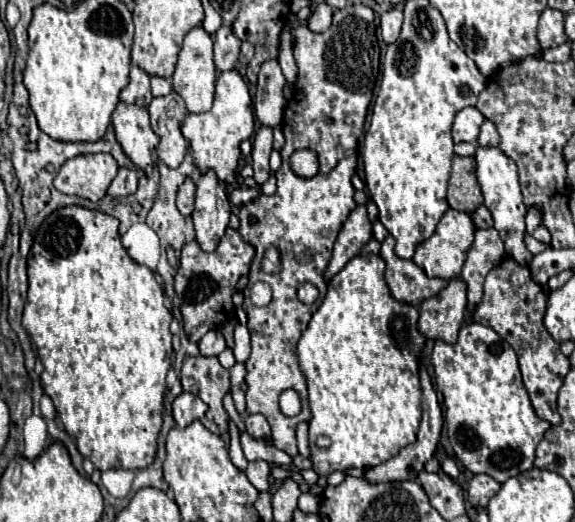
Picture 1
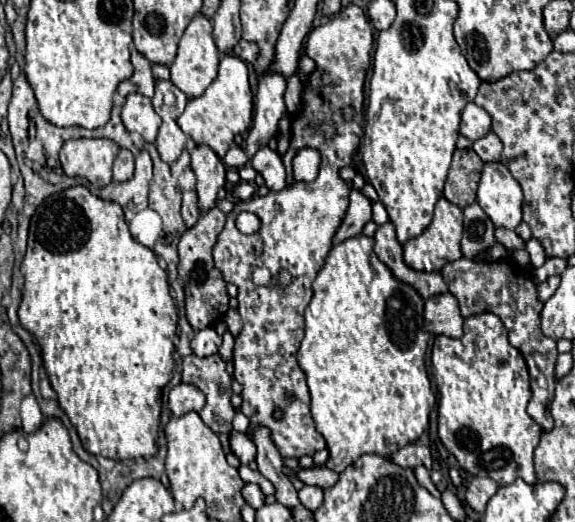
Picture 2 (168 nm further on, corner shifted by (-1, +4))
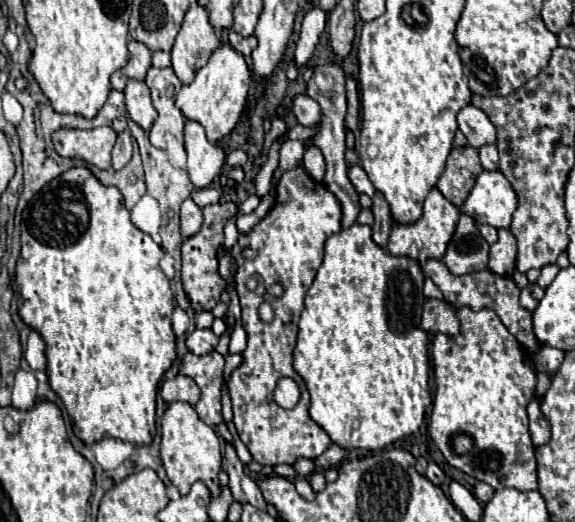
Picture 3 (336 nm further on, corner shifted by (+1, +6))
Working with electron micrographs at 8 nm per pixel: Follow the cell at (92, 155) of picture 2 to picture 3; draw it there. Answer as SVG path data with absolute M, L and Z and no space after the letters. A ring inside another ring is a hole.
M110 127L98 129L60 129L52 135L54 147L62 157L84 159L98 169L110 167L110 151L116 143L116 133Z

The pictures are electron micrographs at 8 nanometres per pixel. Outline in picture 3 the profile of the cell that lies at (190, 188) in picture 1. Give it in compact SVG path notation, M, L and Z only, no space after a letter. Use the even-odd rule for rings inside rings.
M188 197L182 203L182 211L180 211L180 223L182 223L182 237L188 235L196 235L196 231L200 231L202 227L202 209Z

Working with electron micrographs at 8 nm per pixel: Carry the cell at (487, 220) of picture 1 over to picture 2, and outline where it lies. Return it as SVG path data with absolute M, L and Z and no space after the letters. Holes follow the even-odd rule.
M478 203L464 209L464 235L462 235L462 255L476 259L480 253L488 251L496 243L494 225Z

